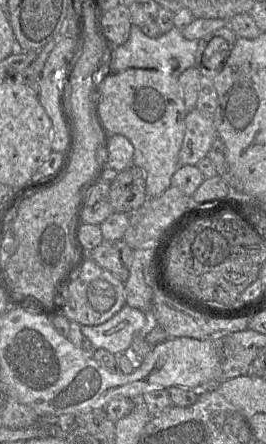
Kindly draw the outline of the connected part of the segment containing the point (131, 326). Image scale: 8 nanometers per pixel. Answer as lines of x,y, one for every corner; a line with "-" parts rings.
125,304
117,314
100,325
82,325
81,332
95,350
105,349
116,356
128,350
134,338
143,335
150,324
149,314

